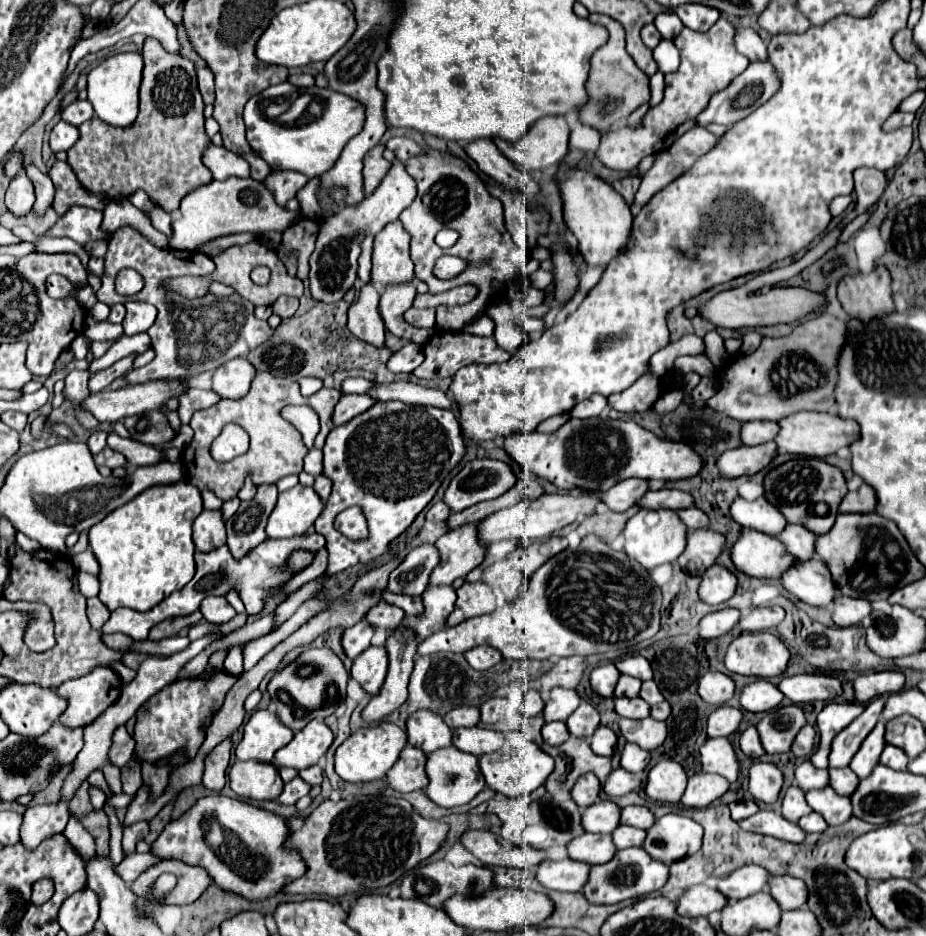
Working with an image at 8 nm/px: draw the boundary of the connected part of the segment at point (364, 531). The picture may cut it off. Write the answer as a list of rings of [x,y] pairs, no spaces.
[[[348,508],[344,512],[340,512],[336,516],[336,530],[340,530],[346,538],[352,540],[362,540],[368,536],[368,526],[364,522],[364,514],[362,510],[356,508]]]

